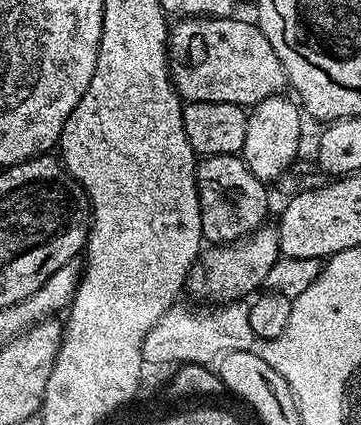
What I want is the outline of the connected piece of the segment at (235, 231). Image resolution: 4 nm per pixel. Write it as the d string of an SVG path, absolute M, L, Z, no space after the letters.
M241 155L207 156L197 161L196 171L203 241L211 245L230 244L233 240L250 236L267 223L266 211L270 208L267 185L248 170Z

